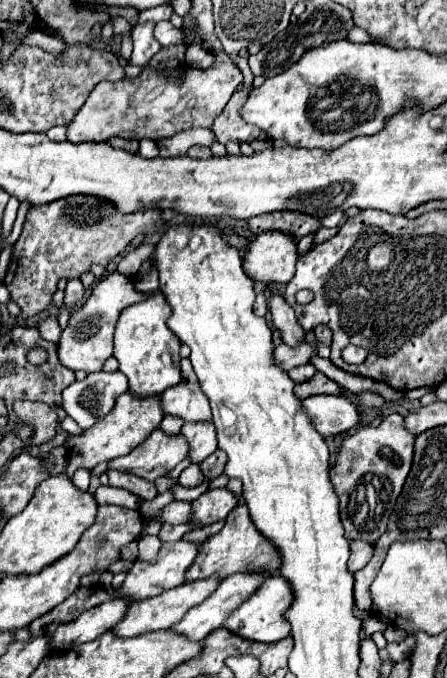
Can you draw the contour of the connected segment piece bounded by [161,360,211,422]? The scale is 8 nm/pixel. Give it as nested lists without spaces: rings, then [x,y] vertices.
[[[181,360],[183,380],[161,394],[161,406],[165,416],[179,416],[183,422],[209,422],[209,400],[197,384],[197,376],[189,360]]]

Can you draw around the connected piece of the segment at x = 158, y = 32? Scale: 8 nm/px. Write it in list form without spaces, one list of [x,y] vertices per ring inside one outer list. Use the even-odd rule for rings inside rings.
[[[159,22],[155,26],[155,38],[159,40],[161,46],[171,46],[171,44],[181,44],[183,42],[183,32],[173,28],[171,22]]]

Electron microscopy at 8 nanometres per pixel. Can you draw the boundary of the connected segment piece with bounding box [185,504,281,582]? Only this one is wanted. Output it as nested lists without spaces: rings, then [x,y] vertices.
[[[243,504],[243,506],[233,508],[231,514],[225,520],[225,528],[203,544],[197,560],[189,566],[189,572],[185,574],[185,582],[209,578],[213,574],[219,576],[221,580],[227,578],[227,576],[231,576],[231,574],[235,574],[235,572],[243,572],[243,574],[267,572],[267,574],[273,574],[279,568],[279,564],[281,564],[281,556],[277,554],[275,546],[269,544],[267,540],[263,540],[263,536],[251,524],[249,510]]]

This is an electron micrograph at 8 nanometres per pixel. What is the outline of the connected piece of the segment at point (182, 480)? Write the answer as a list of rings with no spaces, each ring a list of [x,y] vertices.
[[[191,464],[191,466],[187,466],[187,468],[181,472],[177,484],[185,486],[185,488],[195,488],[195,486],[199,486],[203,480],[205,480],[205,476],[203,476],[201,468],[199,468],[197,464]]]

